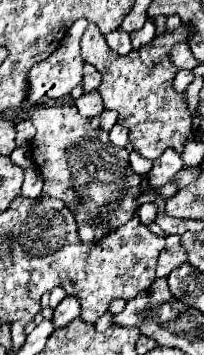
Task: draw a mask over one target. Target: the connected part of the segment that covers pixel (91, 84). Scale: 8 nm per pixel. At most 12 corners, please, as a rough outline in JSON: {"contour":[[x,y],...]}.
{"contour":[[85,64],[83,90],[93,92],[101,84],[101,74]]}

